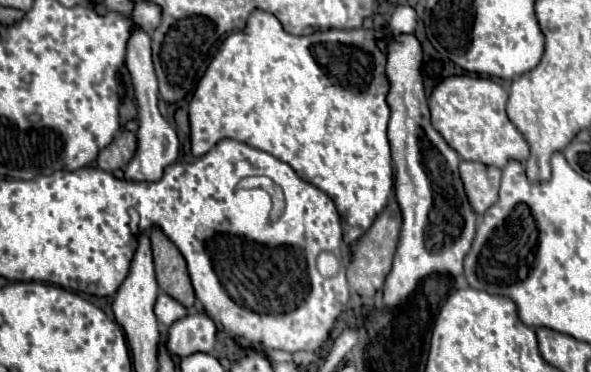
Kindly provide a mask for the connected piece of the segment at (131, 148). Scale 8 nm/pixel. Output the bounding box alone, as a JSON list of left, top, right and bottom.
[97,129,137,171]

